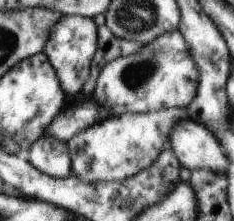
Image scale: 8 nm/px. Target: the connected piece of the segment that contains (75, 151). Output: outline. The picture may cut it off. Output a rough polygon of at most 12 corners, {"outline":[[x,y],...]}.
{"outline":[[185,109],[126,113],[67,144],[85,183],[121,181],[166,148]]}

